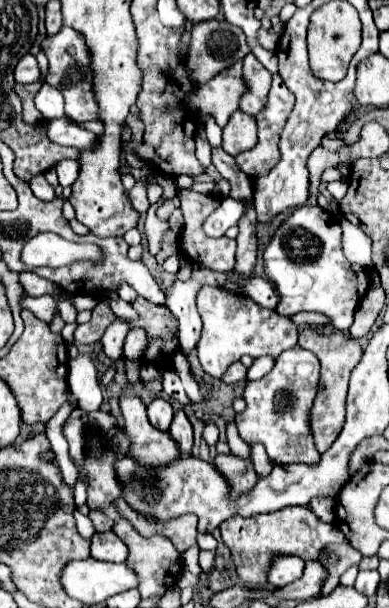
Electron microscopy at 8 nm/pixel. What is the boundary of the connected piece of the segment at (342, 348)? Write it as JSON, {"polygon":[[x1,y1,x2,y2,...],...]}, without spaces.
{"polygon":[[306,328,304,332,300,332,298,338,298,346,304,350,310,350,318,360,320,360,320,382,318,382,318,392,314,398,314,404,310,408,310,430,314,436,314,444,318,448,318,452,326,452,326,448,338,438,338,434,342,432,344,426,344,416,346,416,346,394,348,394,348,380,350,380,350,372,354,370,354,366,360,362,362,356,362,346,342,334,320,334,314,328]]}

